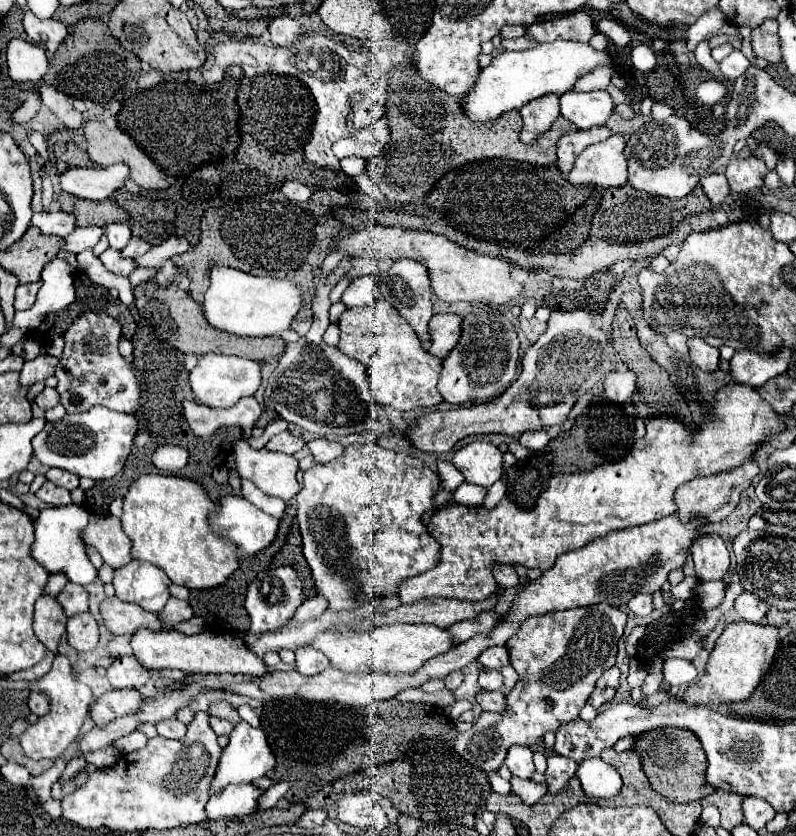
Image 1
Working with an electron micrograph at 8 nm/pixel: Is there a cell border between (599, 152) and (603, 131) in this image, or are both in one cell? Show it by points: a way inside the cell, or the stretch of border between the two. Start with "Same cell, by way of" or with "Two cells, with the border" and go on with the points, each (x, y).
Two cells, with the border (566, 176), (574, 168), (578, 155), (586, 147), (605, 141), (613, 134)

